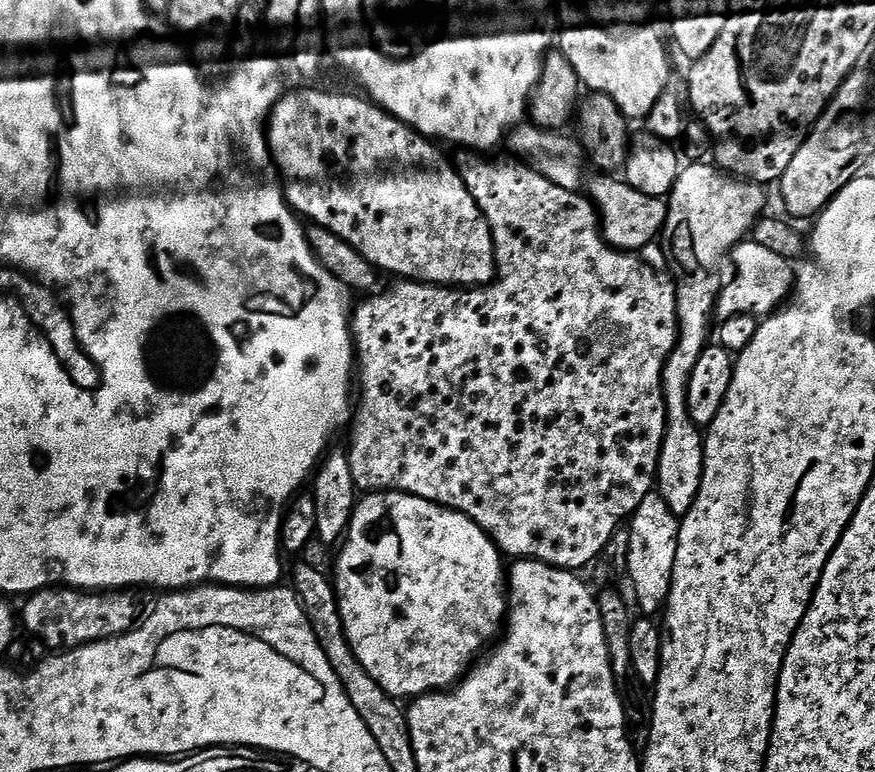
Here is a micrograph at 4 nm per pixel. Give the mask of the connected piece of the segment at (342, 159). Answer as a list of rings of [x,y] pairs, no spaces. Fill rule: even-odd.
[[[300,86],[297,92],[285,91],[280,101],[272,108],[268,117],[266,135],[268,149],[272,152],[272,163],[282,181],[284,197],[292,211],[299,214],[305,221],[322,226],[334,234],[342,242],[346,242],[358,254],[362,254],[372,263],[373,268],[381,273],[393,272],[396,278],[403,278],[408,282],[435,284],[437,286],[459,286],[461,289],[479,288],[491,284],[496,279],[496,255],[494,254],[494,240],[490,234],[490,226],[470,190],[466,190],[466,182],[456,173],[456,165],[451,159],[447,160],[439,152],[437,145],[422,136],[408,125],[403,124],[397,116],[391,116],[383,108],[377,108],[371,100],[360,96],[343,96],[340,92],[319,92],[316,86]]]

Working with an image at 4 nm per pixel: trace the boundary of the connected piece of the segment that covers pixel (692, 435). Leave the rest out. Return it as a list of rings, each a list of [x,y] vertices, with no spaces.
[[[666,368],[662,372],[661,384],[667,412],[667,428],[664,431],[662,450],[659,454],[656,492],[670,507],[670,512],[681,518],[693,506],[698,490],[701,489],[704,473],[704,434],[689,414],[688,390],[691,372],[688,368],[683,370]]]

